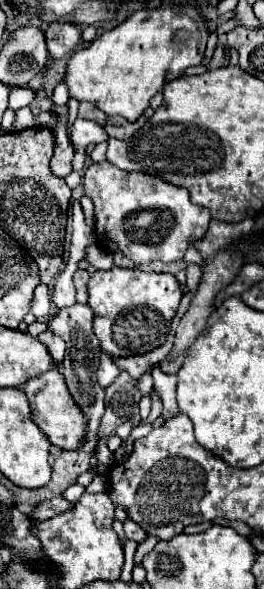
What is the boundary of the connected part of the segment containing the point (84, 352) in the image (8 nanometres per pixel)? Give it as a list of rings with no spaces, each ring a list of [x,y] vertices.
[[[83,304],[61,308],[57,312],[57,316],[49,320],[47,326],[49,326],[51,332],[59,334],[67,342],[61,372],[65,376],[65,382],[67,382],[67,388],[69,388],[71,396],[77,400],[77,404],[81,406],[81,410],[89,418],[89,432],[97,432],[97,426],[99,426],[101,416],[105,412],[105,404],[103,404],[103,388],[99,386],[97,376],[95,376],[95,372],[99,368],[101,346],[99,346],[99,340],[93,334],[93,312],[91,312],[89,306],[83,306]]]

